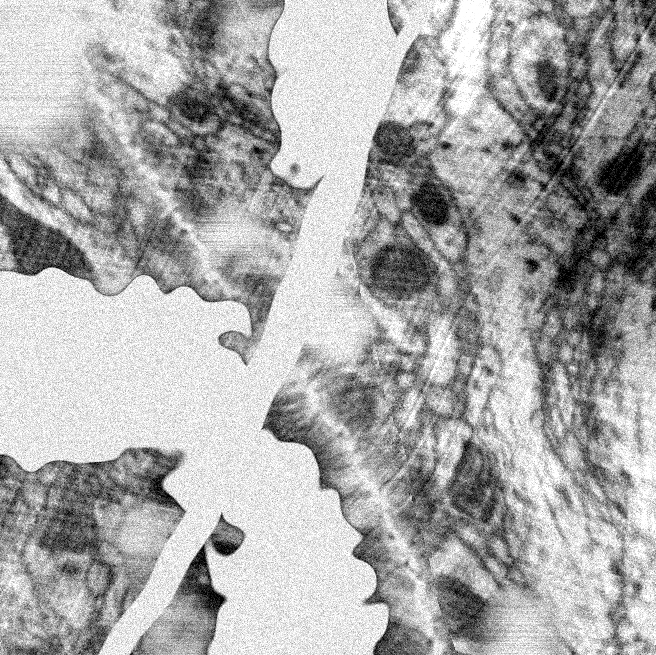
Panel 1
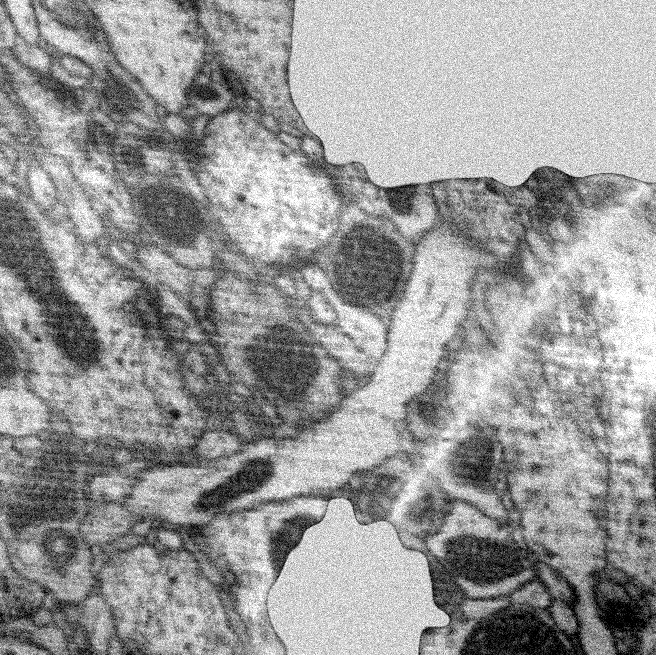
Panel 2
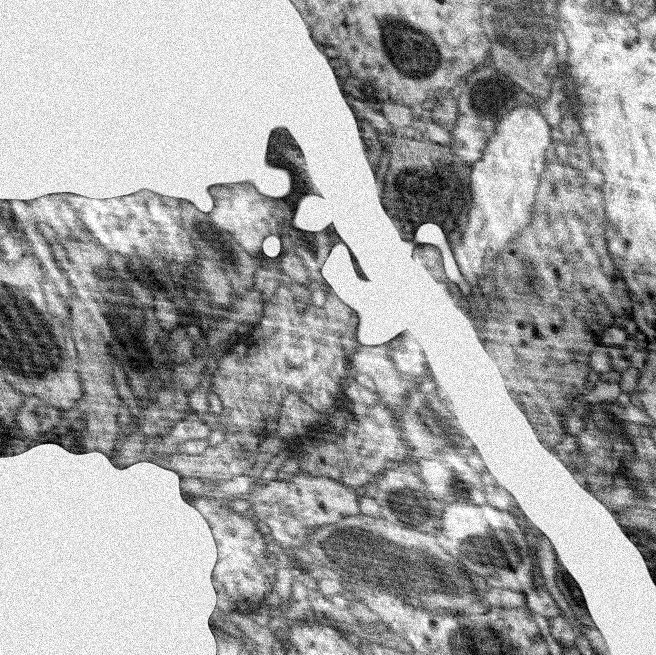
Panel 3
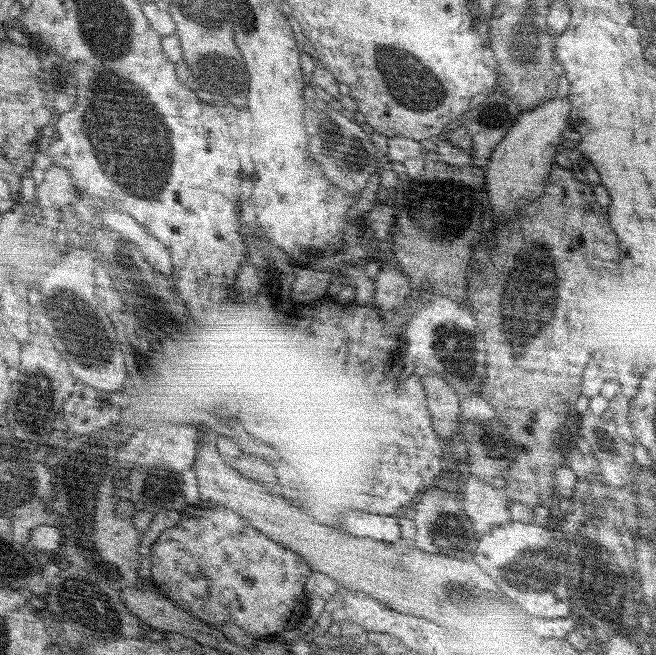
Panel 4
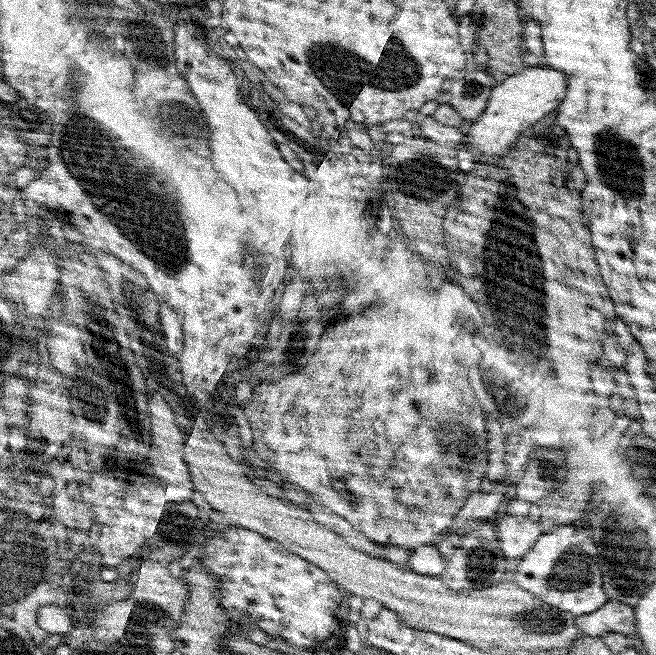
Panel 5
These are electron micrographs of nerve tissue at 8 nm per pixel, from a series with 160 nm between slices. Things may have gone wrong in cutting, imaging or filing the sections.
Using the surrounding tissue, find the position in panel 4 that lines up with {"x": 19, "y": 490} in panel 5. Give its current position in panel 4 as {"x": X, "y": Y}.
{"x": 31, "y": 423}

